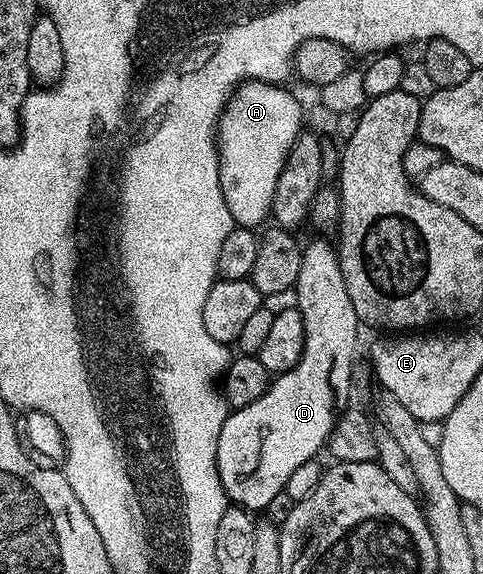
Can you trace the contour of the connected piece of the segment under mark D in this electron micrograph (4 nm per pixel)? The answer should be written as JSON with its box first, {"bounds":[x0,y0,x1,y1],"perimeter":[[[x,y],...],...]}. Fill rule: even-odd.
{"bounds":[216,241,362,511],"perimeter":[[[312,241],[300,250],[298,279],[294,286],[296,301],[294,308],[302,315],[304,324],[304,346],[298,363],[292,369],[279,374],[269,384],[267,391],[254,403],[241,409],[232,409],[222,423],[222,431],[216,444],[216,466],[224,495],[233,506],[249,511],[264,509],[276,496],[284,493],[290,475],[302,463],[315,461],[328,444],[332,429],[338,420],[336,396],[348,389],[352,381],[352,360],[356,357],[356,332],[362,329],[362,323],[346,295],[345,280],[342,279],[342,267],[338,249],[328,241]]]}

